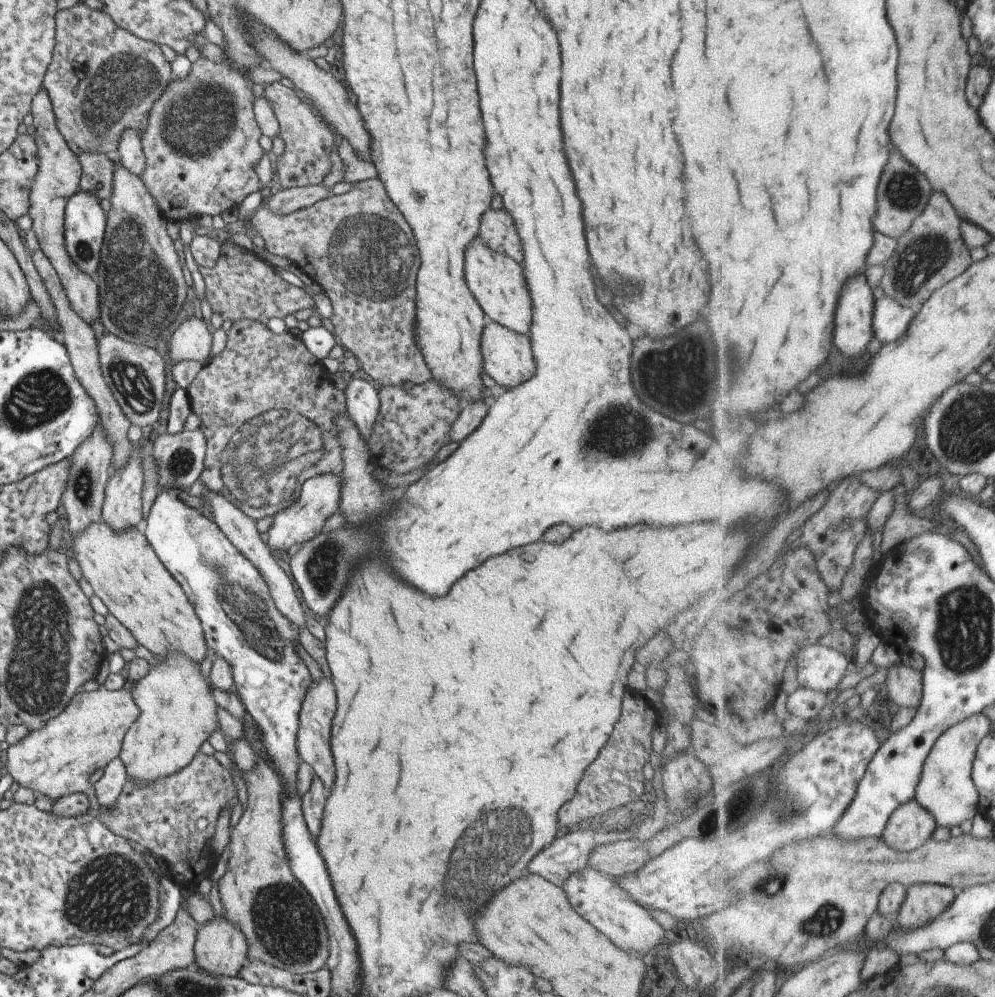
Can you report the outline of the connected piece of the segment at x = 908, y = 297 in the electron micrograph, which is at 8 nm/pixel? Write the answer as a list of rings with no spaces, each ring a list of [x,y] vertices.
[[[933,192],[925,210],[912,227],[897,240],[892,258],[885,264],[880,294],[892,296],[906,307],[920,308],[933,293],[964,274],[974,263],[960,229],[962,218],[943,192]]]

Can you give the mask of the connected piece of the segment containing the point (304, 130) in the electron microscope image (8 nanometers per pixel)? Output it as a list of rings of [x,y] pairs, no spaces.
[[[279,82],[263,84],[260,95],[268,101],[278,122],[278,136],[283,140],[284,150],[281,156],[273,158],[274,172],[283,189],[319,185],[329,171],[329,152],[336,148],[338,138],[323,120],[313,111],[310,104],[303,104],[289,88]]]

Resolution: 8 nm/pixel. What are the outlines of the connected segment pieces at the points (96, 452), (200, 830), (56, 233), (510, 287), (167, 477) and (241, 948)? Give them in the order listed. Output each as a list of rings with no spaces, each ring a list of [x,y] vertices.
[[[97,423],[92,433],[72,452],[70,473],[60,504],[67,515],[67,526],[73,535],[80,535],[90,524],[97,523],[104,499],[104,488],[111,475],[112,446],[105,440],[104,432]]]
[[[198,752],[178,773],[157,779],[155,783],[136,785],[126,778],[115,802],[110,807],[100,806],[96,817],[115,836],[120,836],[132,845],[160,858],[166,865],[167,872],[173,876],[172,879],[184,890],[189,889],[191,885],[196,886],[200,878],[213,866],[210,841],[219,813],[227,806],[227,794],[235,794],[231,774],[219,765],[214,757]]]
[[[46,90],[40,91],[32,98],[30,104],[34,138],[37,149],[37,170],[28,190],[28,212],[31,218],[31,229],[35,234],[40,251],[47,258],[56,272],[57,278],[65,291],[71,308],[87,324],[98,318],[99,295],[96,281],[86,275],[71,260],[64,245],[64,206],[66,200],[78,188],[81,176],[81,165],[78,156],[69,150],[68,144],[57,130],[52,104]]]
[[[473,238],[463,255],[464,279],[471,294],[489,318],[513,332],[527,334],[531,322],[531,298],[521,274],[522,266],[503,253],[492,251],[482,238]]]
[[[199,429],[176,435],[154,436],[152,455],[156,460],[162,489],[188,490],[199,478],[206,449],[206,438]]]
[[[223,916],[222,920],[215,917],[199,926],[196,939],[194,940],[194,964],[201,972],[211,975],[212,977],[237,977],[238,970],[246,961],[247,943],[241,931],[232,924],[229,924]]]

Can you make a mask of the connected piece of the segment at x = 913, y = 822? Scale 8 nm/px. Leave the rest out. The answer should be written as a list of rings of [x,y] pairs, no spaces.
[[[915,798],[894,812],[882,838],[894,849],[914,851],[931,841],[937,826],[936,816]]]

